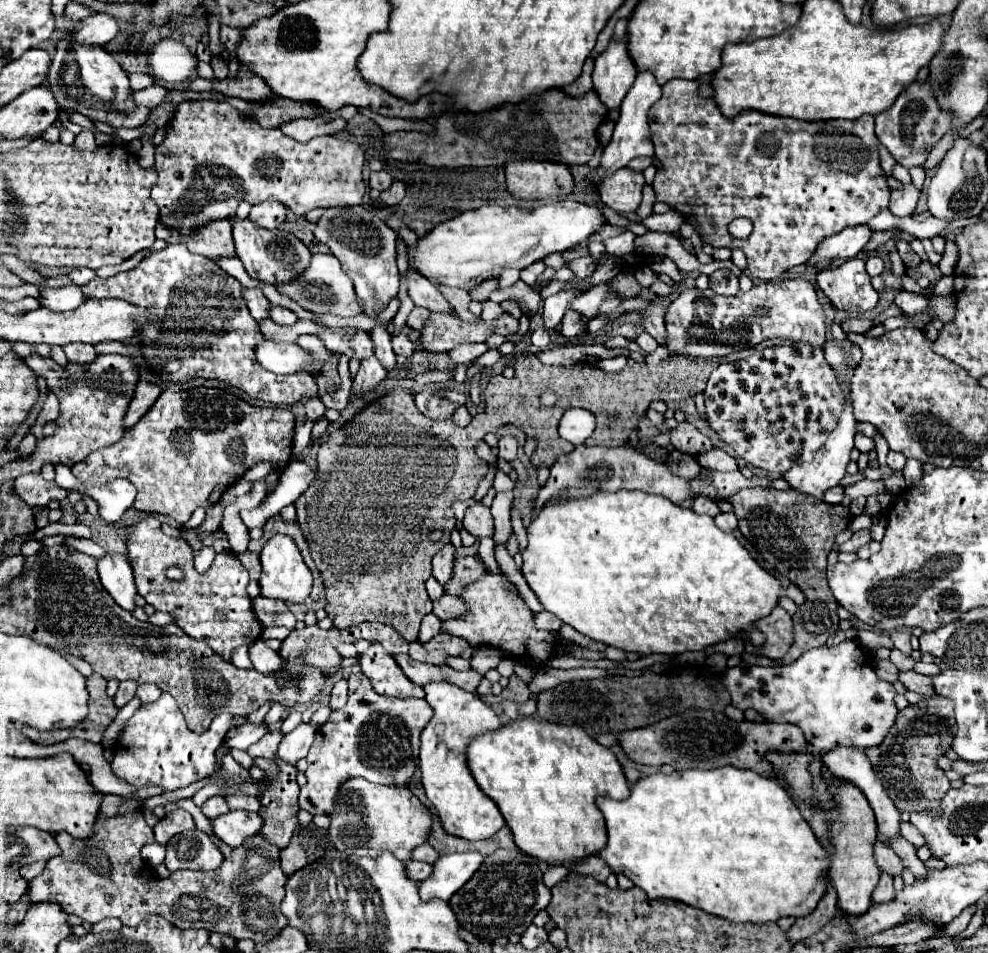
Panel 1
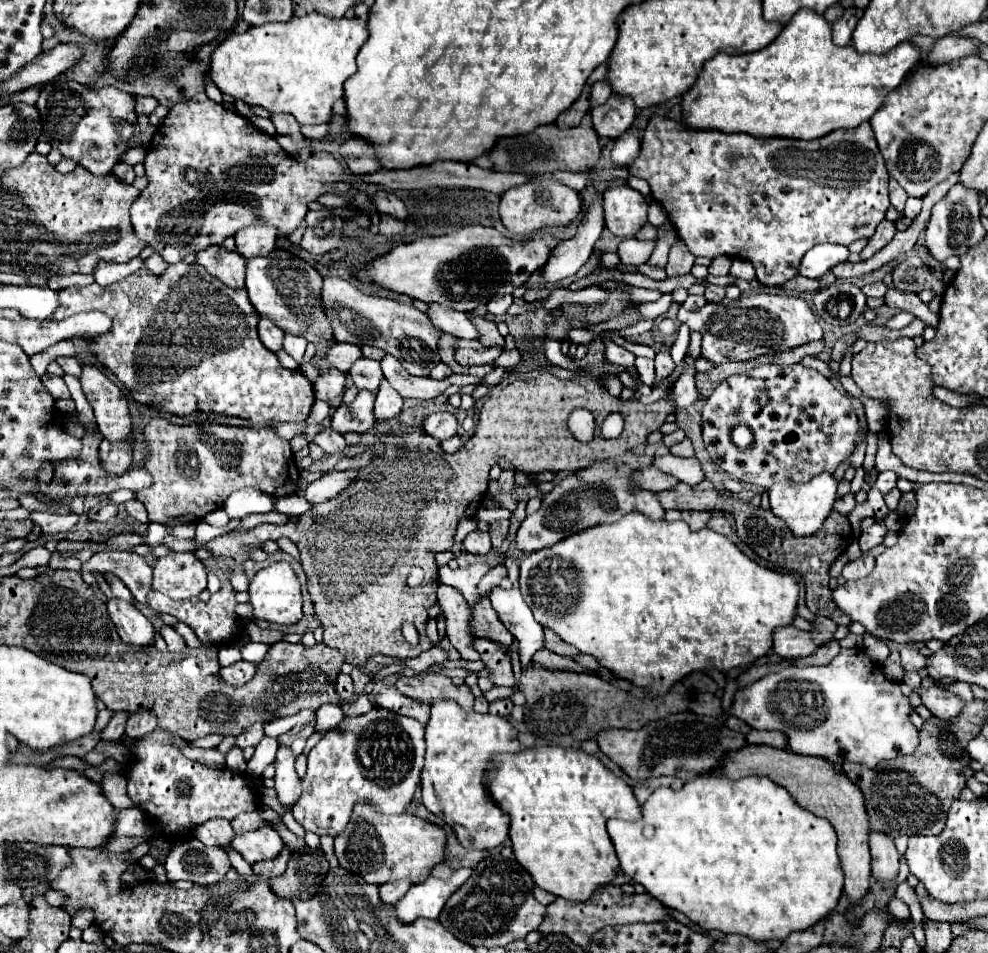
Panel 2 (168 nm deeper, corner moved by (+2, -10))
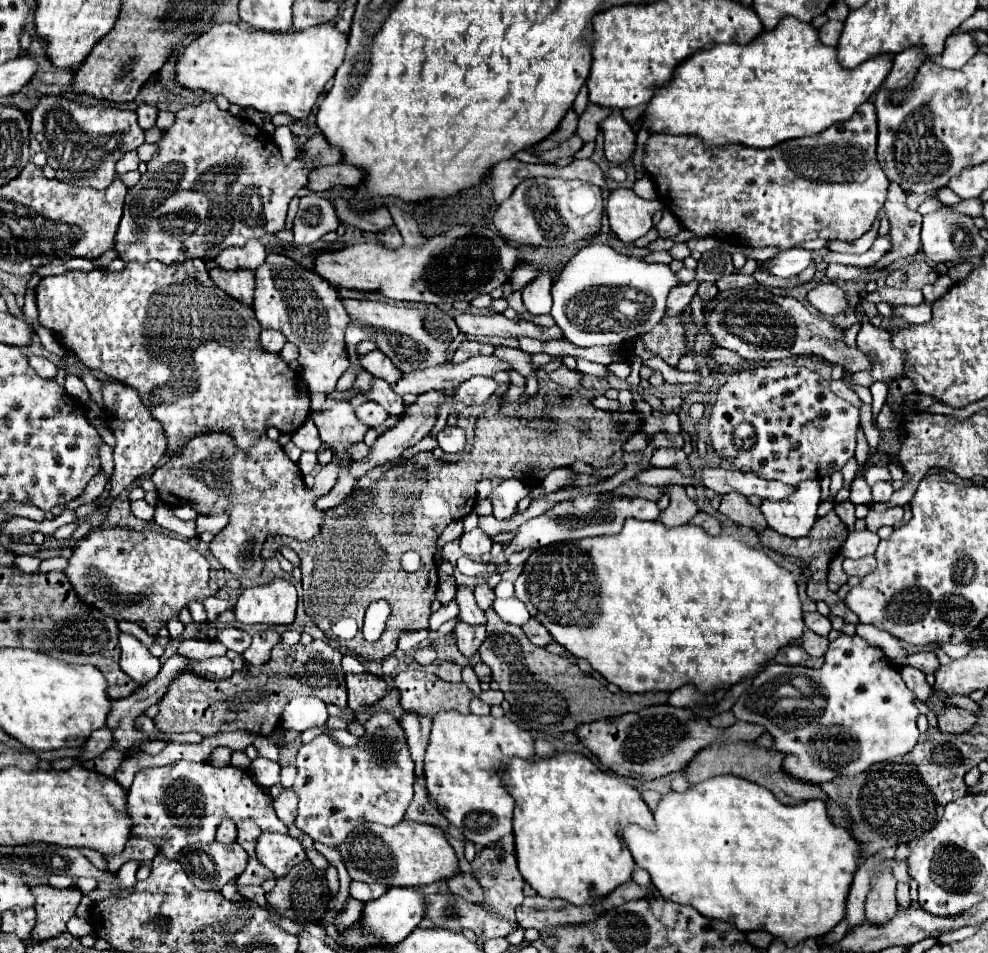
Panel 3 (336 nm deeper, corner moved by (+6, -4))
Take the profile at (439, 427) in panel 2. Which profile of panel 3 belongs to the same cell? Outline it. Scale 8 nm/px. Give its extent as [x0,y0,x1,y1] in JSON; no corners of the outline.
[436,427,466,453]

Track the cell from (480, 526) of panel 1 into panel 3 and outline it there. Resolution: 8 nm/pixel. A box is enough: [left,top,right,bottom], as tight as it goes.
[460,527,492,557]

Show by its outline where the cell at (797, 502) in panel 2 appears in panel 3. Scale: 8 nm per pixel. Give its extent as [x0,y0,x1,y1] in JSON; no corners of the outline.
[760,481,820,537]

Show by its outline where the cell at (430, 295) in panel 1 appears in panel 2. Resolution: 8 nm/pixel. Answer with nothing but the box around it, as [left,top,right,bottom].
[426,303,478,339]

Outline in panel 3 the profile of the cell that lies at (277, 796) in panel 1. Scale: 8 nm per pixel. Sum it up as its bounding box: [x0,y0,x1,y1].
[236,863,274,887]

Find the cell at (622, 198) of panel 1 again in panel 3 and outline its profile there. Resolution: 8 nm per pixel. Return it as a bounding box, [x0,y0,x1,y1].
[606,189,662,243]

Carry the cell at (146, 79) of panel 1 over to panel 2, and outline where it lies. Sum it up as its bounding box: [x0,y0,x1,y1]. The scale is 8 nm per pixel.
[136,95,158,115]

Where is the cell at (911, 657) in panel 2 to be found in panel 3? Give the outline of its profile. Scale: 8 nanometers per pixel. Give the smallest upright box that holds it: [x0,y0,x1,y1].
[908,651,940,673]

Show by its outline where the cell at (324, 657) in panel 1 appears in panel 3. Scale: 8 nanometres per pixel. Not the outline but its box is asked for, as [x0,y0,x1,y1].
[346,673,388,713]

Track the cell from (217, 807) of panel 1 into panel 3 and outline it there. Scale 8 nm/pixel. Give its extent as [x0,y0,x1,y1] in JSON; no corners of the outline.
[216,821,236,843]

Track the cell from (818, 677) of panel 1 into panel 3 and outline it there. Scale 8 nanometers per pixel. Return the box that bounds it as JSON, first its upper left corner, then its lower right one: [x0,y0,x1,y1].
[732,635,920,785]

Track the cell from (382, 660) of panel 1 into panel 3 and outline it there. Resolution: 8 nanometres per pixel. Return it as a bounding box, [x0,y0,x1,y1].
[400,713,432,777]

